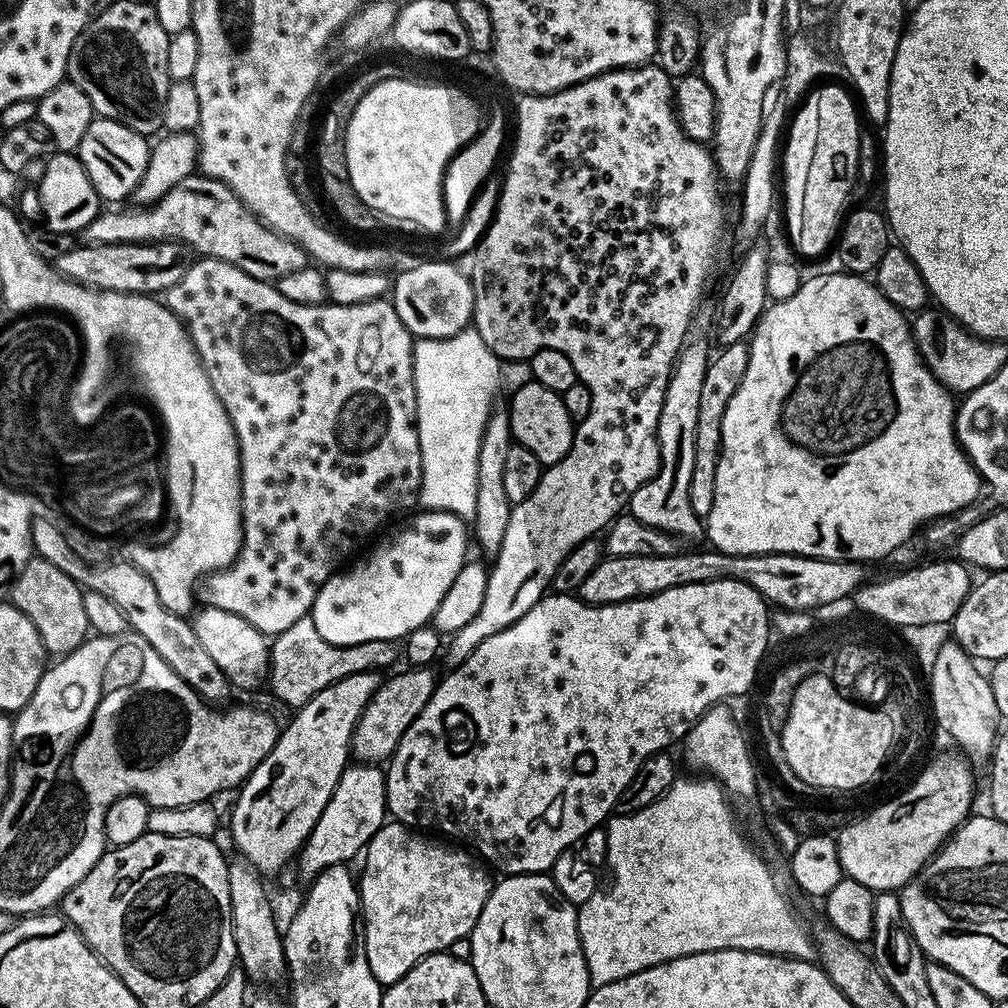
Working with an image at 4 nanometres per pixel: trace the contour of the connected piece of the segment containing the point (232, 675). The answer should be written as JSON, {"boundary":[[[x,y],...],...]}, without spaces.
{"boundary":[[[201,607],[199,611],[200,616],[193,615],[190,623],[194,634],[198,634],[198,642],[202,642],[206,654],[214,658],[214,666],[218,666],[222,674],[226,674],[229,685],[235,689],[236,687],[244,690],[259,689],[270,672],[269,637],[259,632],[254,626],[250,626],[246,618],[230,610]]]}

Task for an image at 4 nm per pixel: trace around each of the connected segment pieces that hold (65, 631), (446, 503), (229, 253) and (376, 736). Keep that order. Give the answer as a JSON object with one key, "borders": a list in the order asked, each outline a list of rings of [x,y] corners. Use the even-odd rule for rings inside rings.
{"borders":[[[[33,555],[26,562],[22,574],[12,584],[10,602],[30,622],[34,622],[34,630],[38,630],[38,638],[42,638],[42,646],[45,653],[59,658],[70,655],[78,646],[89,639],[90,629],[86,618],[86,606],[84,605],[84,592],[79,584],[73,582],[58,566],[46,562],[41,556]]],[[[469,326],[445,340],[417,339],[412,350],[412,373],[416,383],[416,429],[422,458],[419,503],[427,511],[449,512],[465,522],[471,521],[474,502],[478,499],[478,446],[482,446],[482,430],[497,403],[496,395],[504,388],[504,380],[512,390],[529,383],[531,363],[503,364],[500,357],[488,349],[486,342],[482,342],[482,334]]],[[[203,174],[182,178],[151,206],[131,206],[121,212],[101,211],[82,230],[86,244],[154,244],[175,242],[204,258],[230,262],[247,276],[279,282],[294,270],[309,267],[310,257],[292,240],[267,228],[222,182]]],[[[409,667],[407,671],[400,672],[389,680],[387,677],[381,683],[380,689],[372,695],[368,705],[364,707],[364,713],[360,715],[360,721],[356,723],[356,729],[352,735],[350,756],[353,761],[379,765],[391,758],[396,753],[402,734],[410,730],[410,722],[414,722],[414,718],[422,714],[426,702],[430,702],[438,683],[438,676],[432,673],[433,669]]]]}

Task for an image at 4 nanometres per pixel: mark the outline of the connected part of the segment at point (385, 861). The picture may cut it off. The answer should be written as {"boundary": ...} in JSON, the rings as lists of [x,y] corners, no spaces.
{"boundary":[[[385,822],[362,853],[364,869],[360,876],[358,872],[362,943],[366,962],[370,962],[370,970],[382,986],[398,982],[419,960],[451,949],[451,944],[458,943],[463,936],[465,939],[478,922],[482,906],[486,906],[494,887],[494,880],[488,877],[489,869],[483,863],[475,864],[467,856],[467,851],[439,839],[427,840],[424,836],[427,835],[409,828],[407,824]]]}

